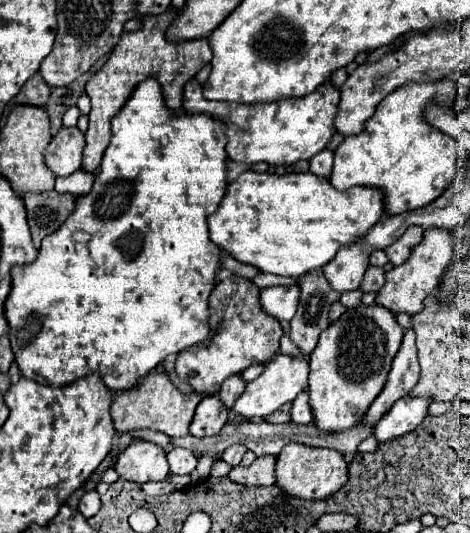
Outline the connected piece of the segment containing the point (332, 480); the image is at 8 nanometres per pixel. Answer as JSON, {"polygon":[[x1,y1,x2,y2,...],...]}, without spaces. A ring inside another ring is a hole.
{"polygon":[[288,443,276,457,276,485,300,499,326,499,334,495,348,479,348,465,334,449,314,449,298,443]]}

